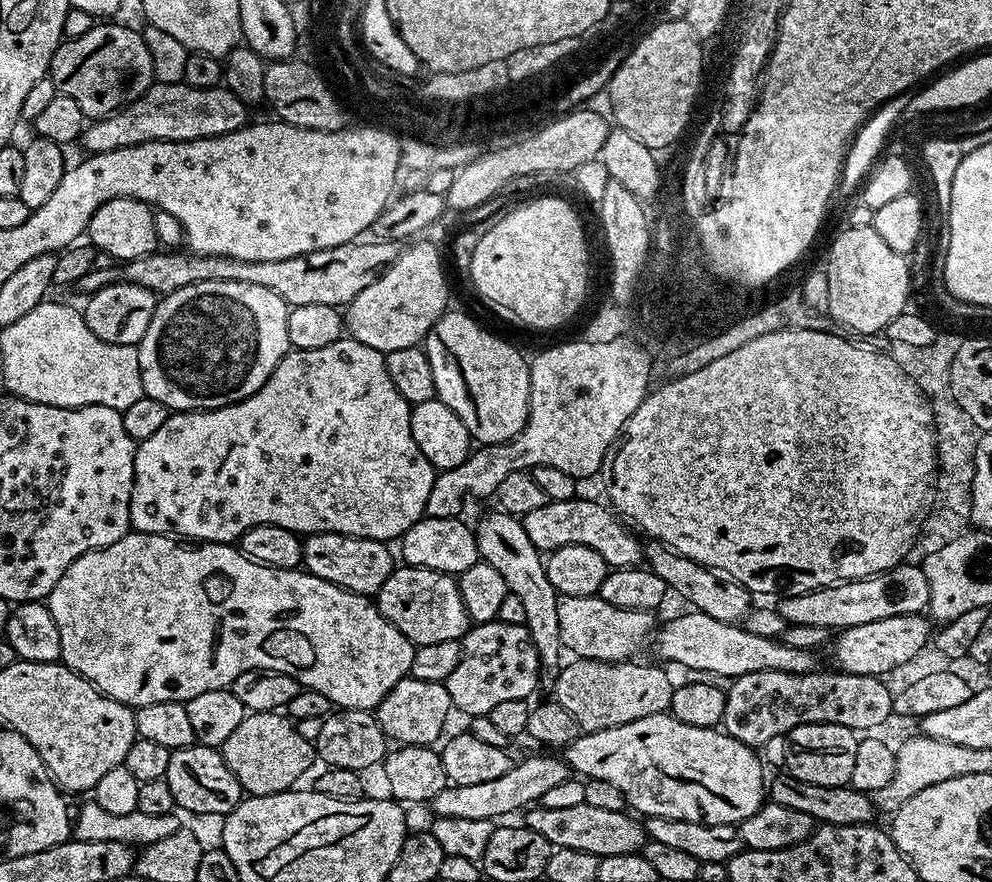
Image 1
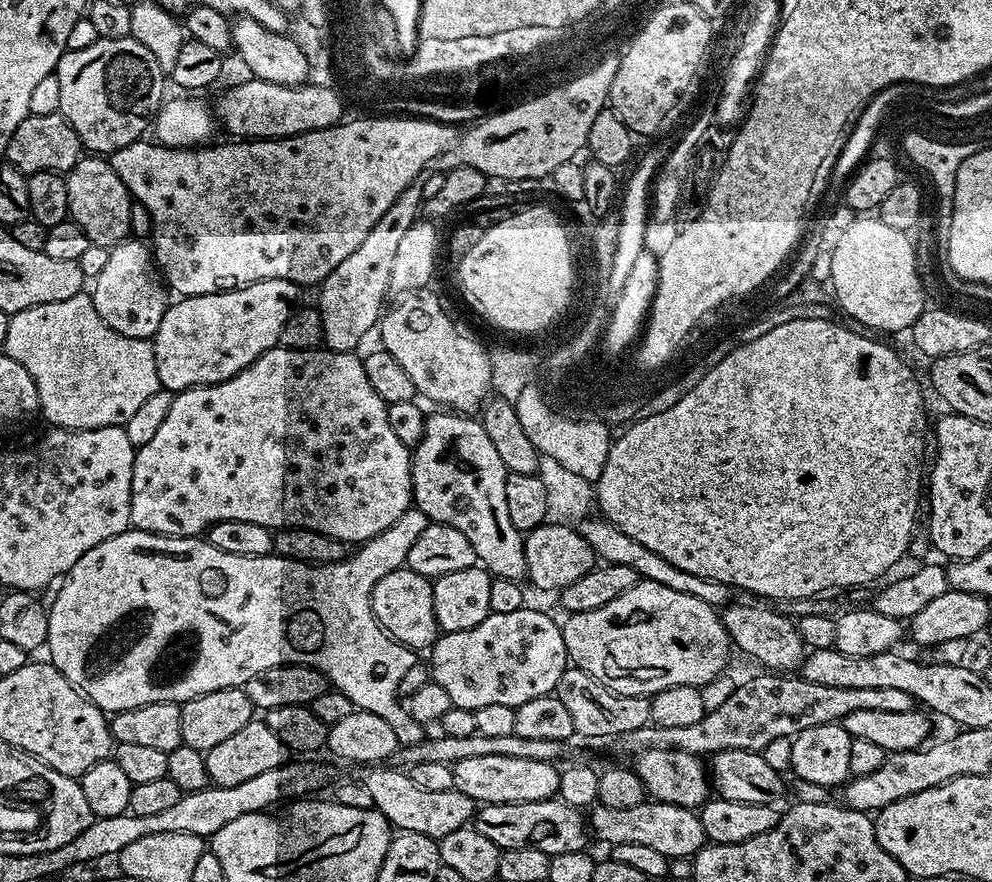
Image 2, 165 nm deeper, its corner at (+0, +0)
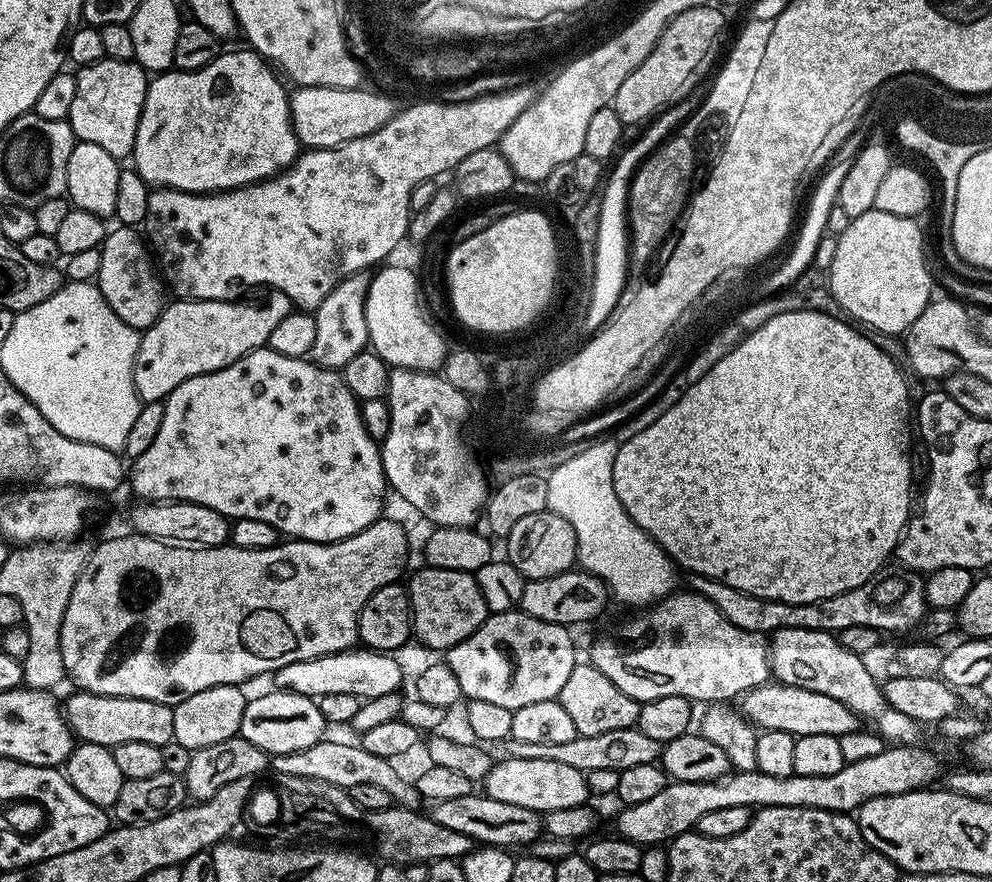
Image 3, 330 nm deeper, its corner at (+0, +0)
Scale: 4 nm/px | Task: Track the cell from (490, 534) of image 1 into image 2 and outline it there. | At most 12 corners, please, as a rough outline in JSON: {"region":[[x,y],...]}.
{"region":[[436,410],[412,498],[470,538],[495,578],[527,577],[508,468],[483,423]]}

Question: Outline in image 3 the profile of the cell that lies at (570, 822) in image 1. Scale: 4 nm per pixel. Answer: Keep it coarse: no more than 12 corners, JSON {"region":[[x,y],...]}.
{"region":[[483,794],[437,800],[434,822],[477,845],[518,850],[541,813]]}

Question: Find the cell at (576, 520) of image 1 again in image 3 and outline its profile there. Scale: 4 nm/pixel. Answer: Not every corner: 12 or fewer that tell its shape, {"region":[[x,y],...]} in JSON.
{"region":[[903,566],[818,602],[787,604],[693,575],[738,630],[919,629],[925,577]]}

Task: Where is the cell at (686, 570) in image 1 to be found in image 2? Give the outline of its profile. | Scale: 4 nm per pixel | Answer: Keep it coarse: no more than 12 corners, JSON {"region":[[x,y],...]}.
{"region":[[732,602],[729,641],[776,674],[799,669],[806,649],[783,611]]}

